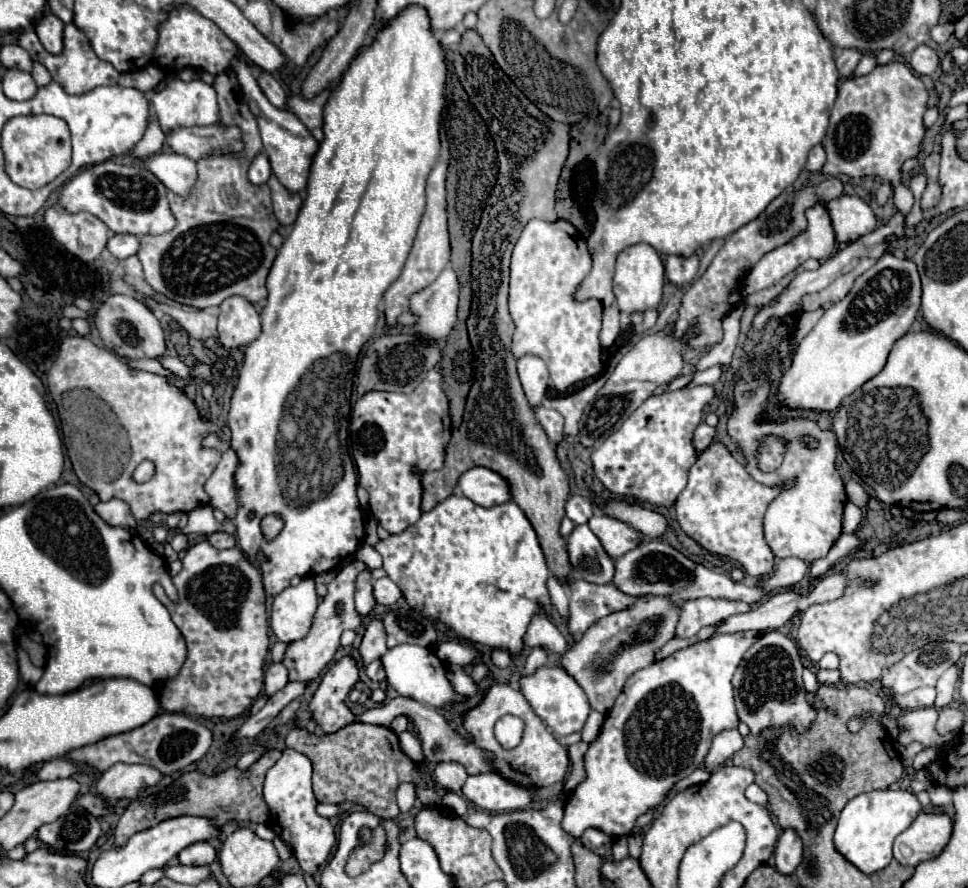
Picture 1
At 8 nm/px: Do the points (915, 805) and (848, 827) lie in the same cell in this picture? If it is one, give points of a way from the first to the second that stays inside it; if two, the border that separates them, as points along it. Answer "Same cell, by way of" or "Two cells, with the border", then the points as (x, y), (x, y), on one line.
Same cell, by way of (897, 805)

